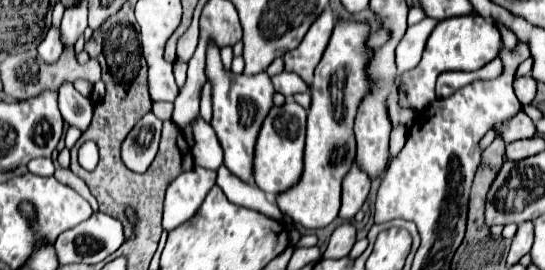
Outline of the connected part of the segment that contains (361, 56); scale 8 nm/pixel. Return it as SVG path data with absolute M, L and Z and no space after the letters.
M337 20L329 46L315 68L315 80L311 84L311 108L307 116L307 144L305 144L305 170L301 182L277 196L281 212L289 214L295 224L317 230L331 224L341 206L341 182L355 160L355 134L353 122L359 104L371 92L369 62L373 50L365 44L369 38L369 22Z

